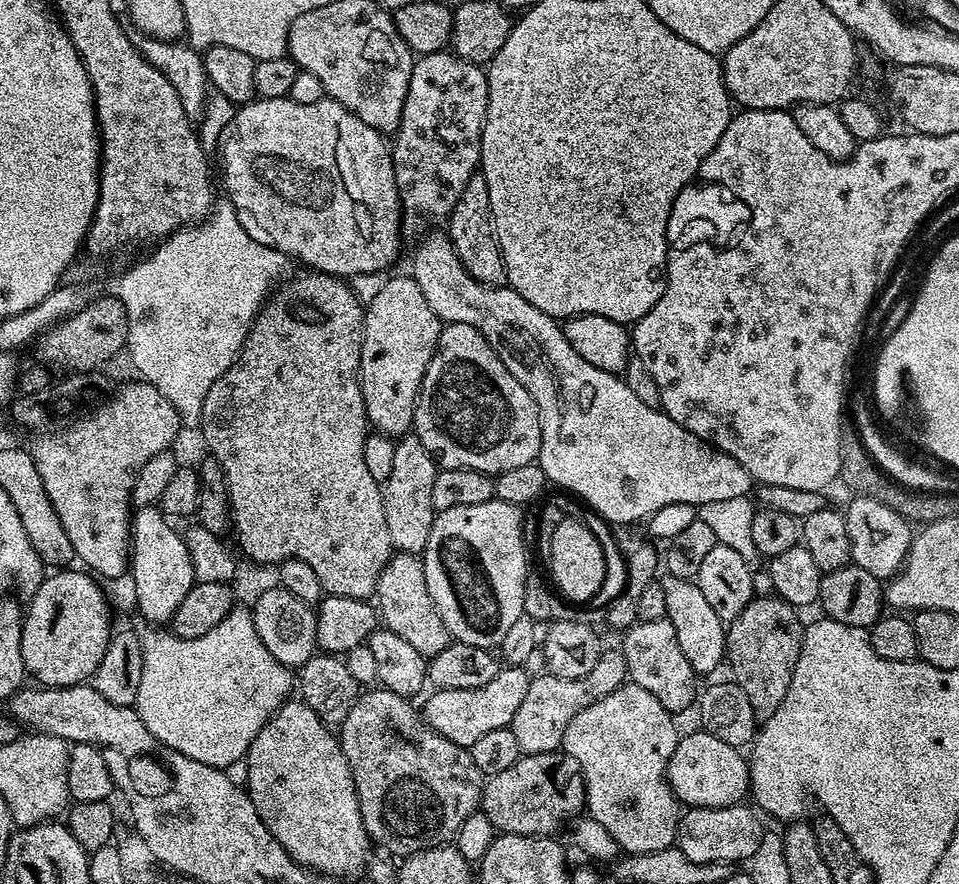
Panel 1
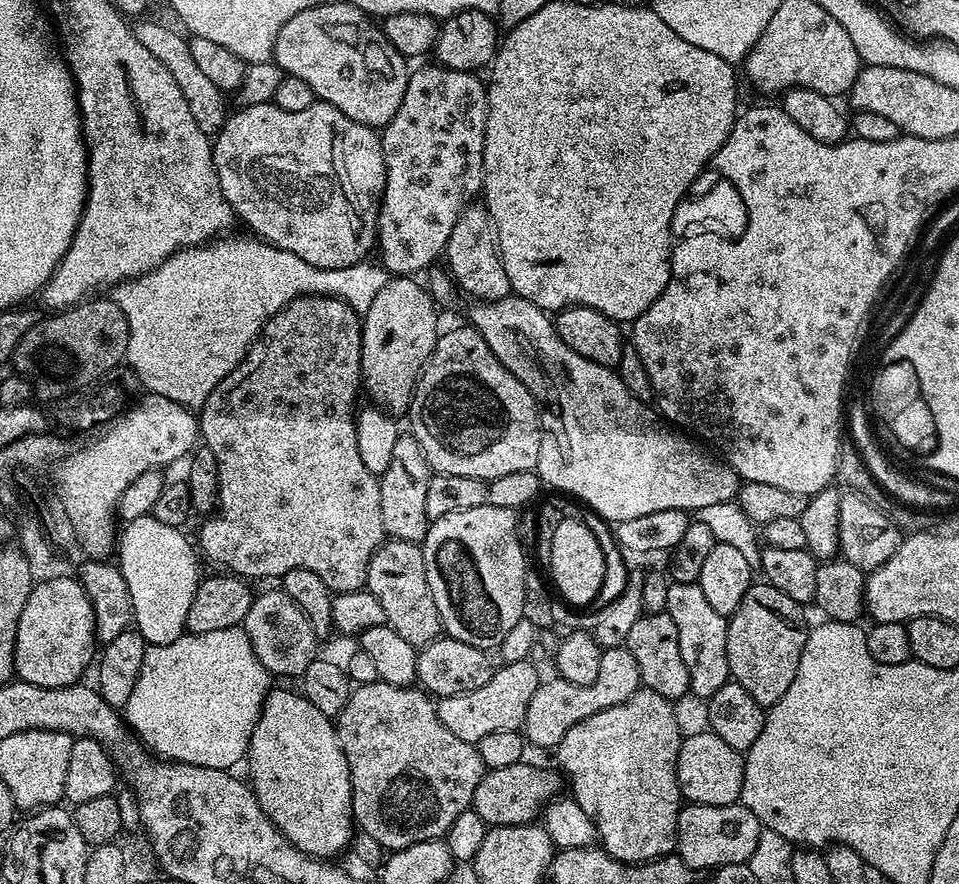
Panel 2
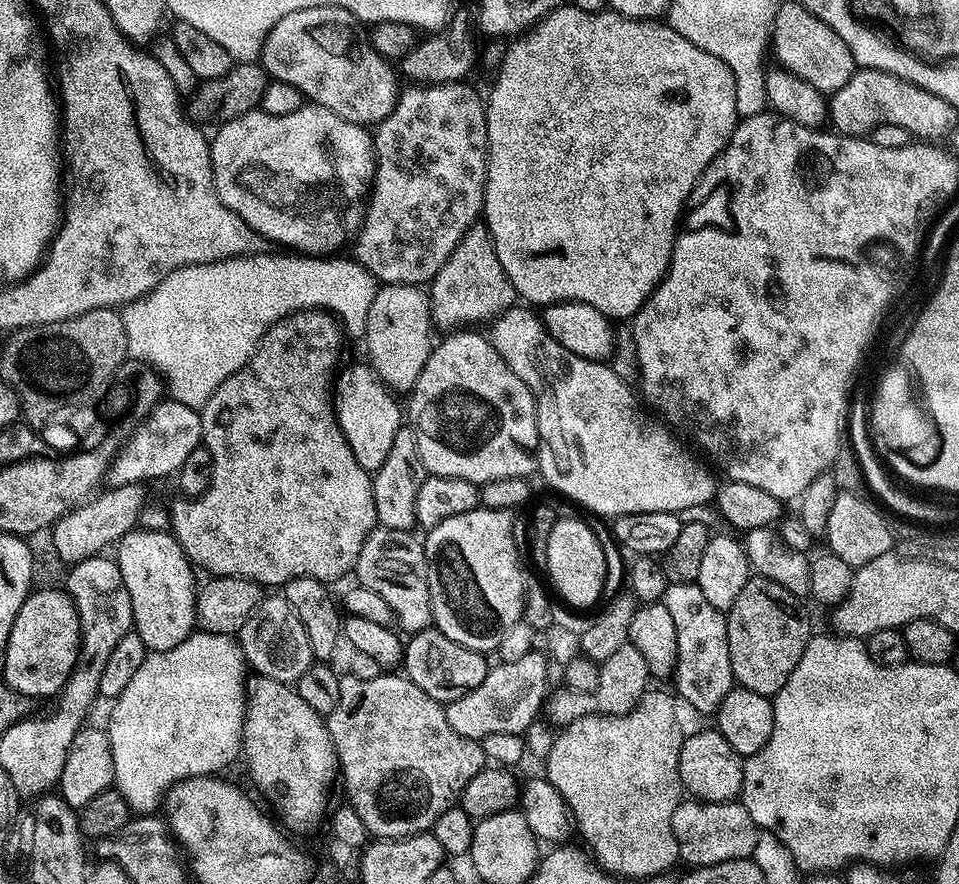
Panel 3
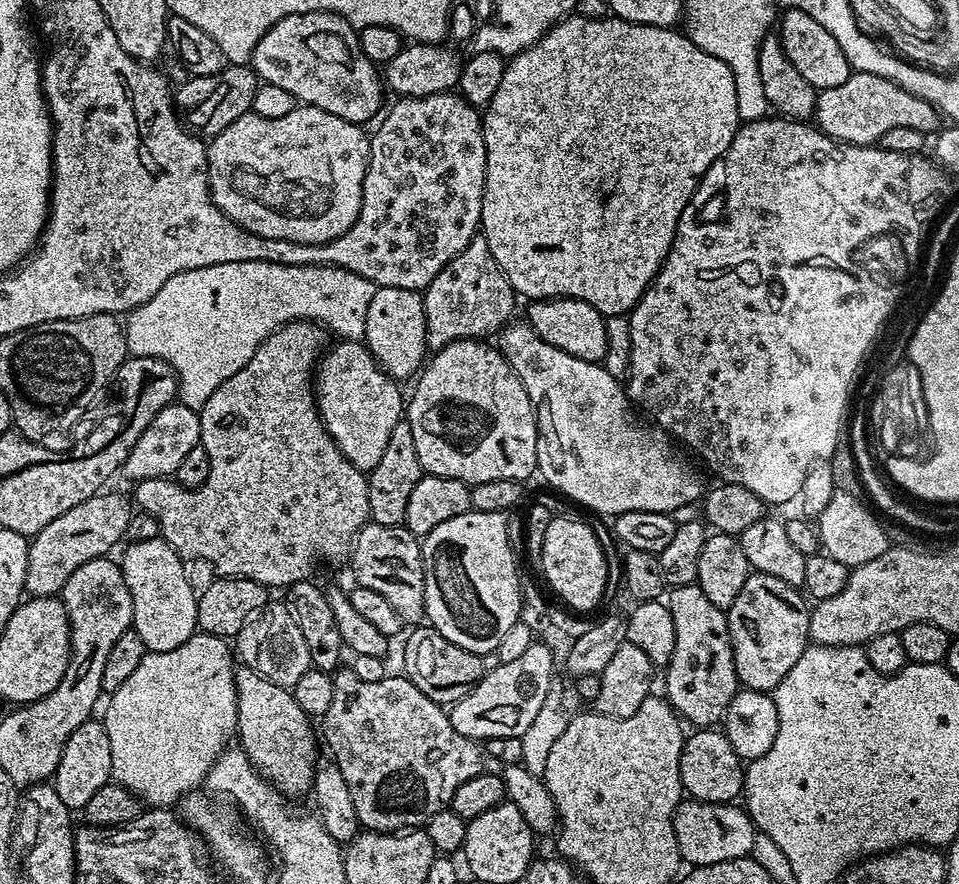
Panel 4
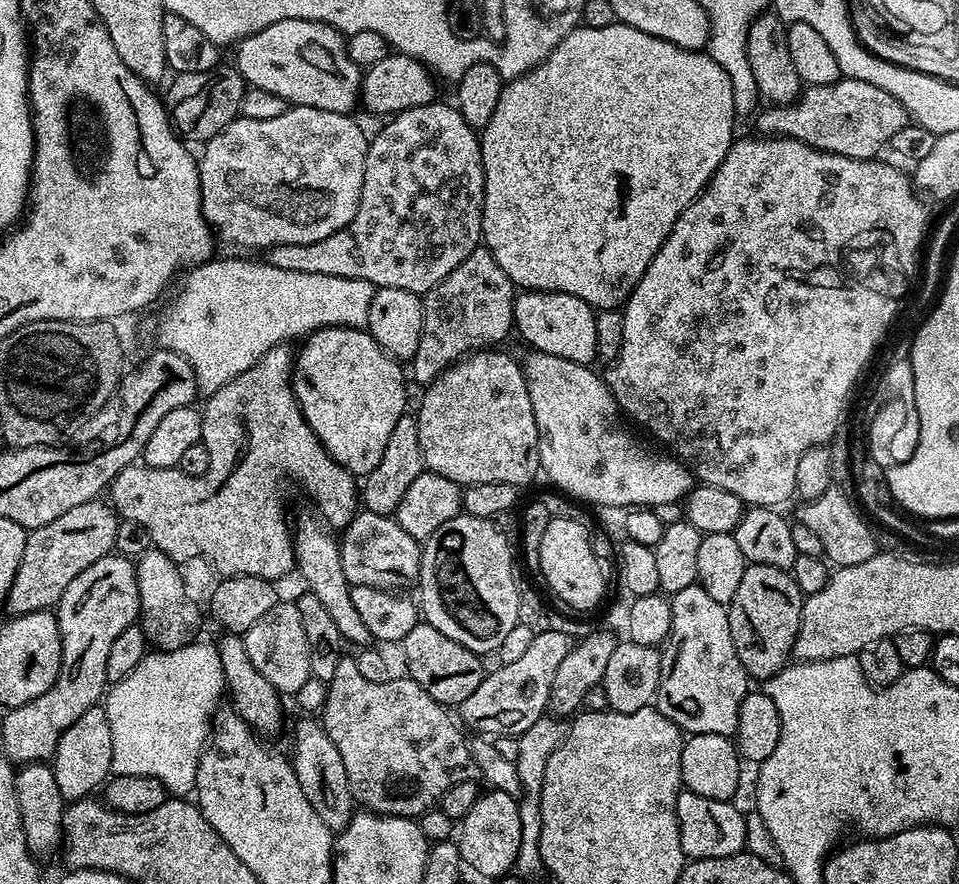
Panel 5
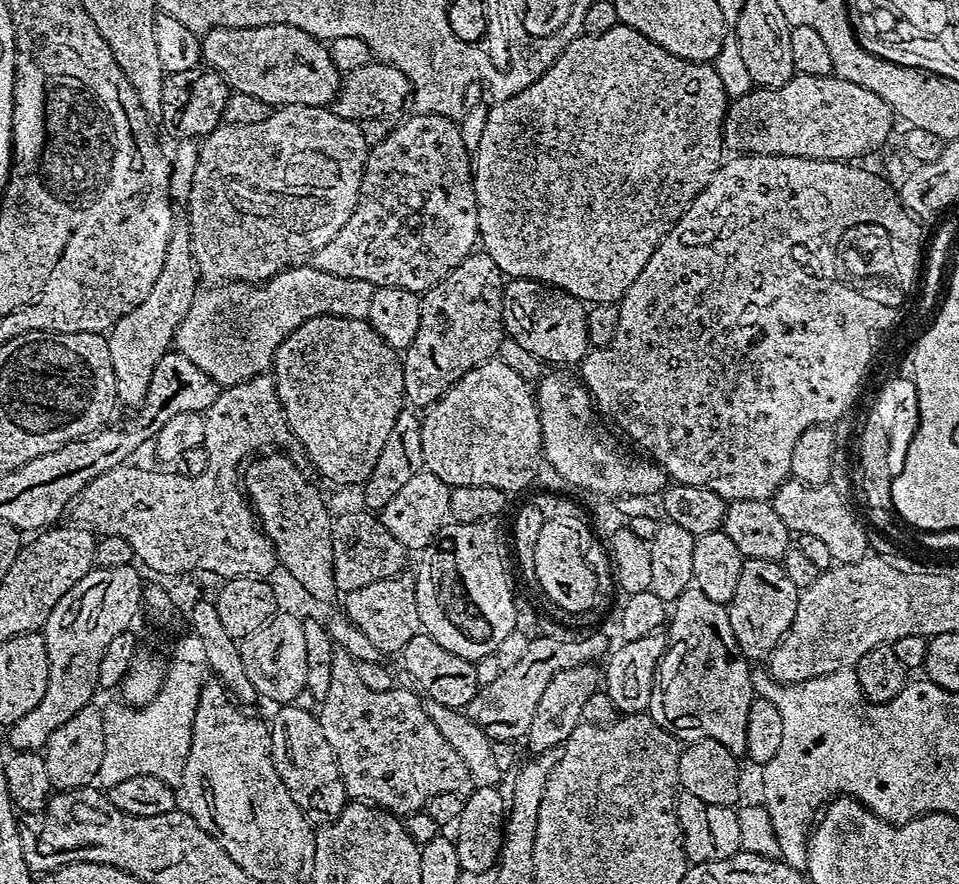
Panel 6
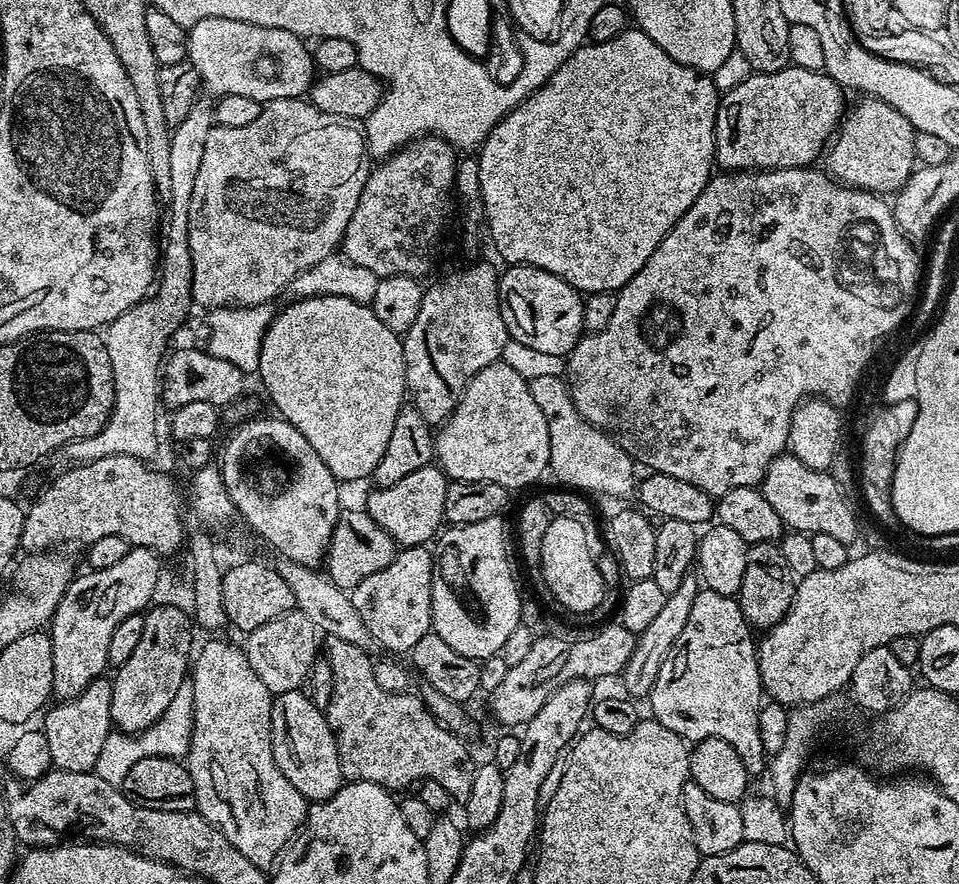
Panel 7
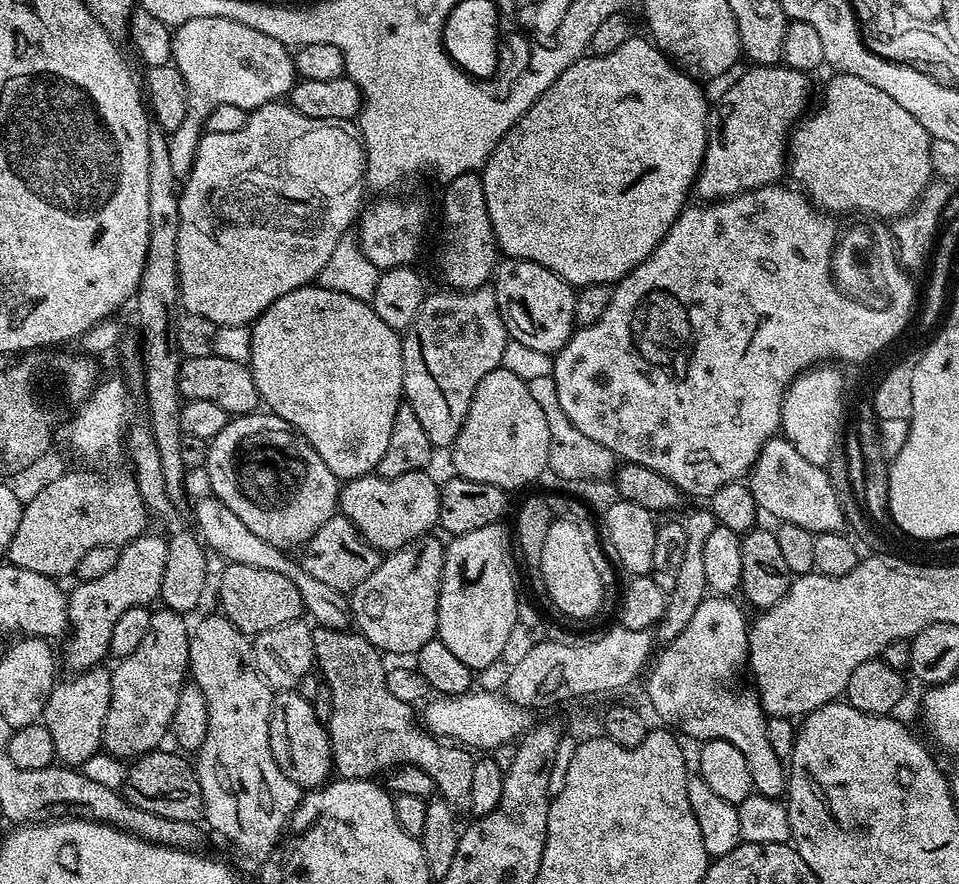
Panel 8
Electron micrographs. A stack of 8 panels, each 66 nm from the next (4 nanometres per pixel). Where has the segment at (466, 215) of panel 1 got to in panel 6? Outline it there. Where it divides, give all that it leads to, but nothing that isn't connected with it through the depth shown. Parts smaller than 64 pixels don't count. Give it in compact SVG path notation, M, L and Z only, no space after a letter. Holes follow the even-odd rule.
M473 250L442 282L420 296L418 334L414 334L414 342L402 352L404 395L413 405L427 406L440 400L462 374L499 353L506 339L505 283L498 262L488 252Z

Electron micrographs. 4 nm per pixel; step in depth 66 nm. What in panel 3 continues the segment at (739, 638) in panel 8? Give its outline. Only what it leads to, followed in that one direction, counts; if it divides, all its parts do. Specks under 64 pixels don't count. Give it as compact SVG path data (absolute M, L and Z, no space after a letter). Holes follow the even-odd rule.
M669 584L664 591L663 604L670 610L670 619L674 621L676 631L676 670L674 681L680 691L679 699L697 708L700 712L715 713L716 708L726 698L726 694L734 686L732 667L730 666L730 650L728 649L728 617L721 609L710 606L706 594L695 584Z

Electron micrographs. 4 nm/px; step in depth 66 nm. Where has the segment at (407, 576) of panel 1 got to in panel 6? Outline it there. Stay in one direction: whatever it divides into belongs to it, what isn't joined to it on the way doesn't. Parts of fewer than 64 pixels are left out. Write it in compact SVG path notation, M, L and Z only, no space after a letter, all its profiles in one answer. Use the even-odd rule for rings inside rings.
M359 511L337 515L332 526L334 574L337 585L345 593L353 592L355 588L362 586L370 586L370 582L380 582L391 576L399 576L405 571L404 544L388 532L383 520L371 511Z

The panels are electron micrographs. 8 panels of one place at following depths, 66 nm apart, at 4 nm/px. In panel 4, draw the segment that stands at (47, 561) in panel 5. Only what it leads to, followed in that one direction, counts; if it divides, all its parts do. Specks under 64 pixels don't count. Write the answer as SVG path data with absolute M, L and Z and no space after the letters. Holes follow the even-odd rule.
M109 490L96 493L50 522L31 539L27 556L25 591L31 597L59 595L67 578L89 561L105 557L126 535L132 515L131 501Z

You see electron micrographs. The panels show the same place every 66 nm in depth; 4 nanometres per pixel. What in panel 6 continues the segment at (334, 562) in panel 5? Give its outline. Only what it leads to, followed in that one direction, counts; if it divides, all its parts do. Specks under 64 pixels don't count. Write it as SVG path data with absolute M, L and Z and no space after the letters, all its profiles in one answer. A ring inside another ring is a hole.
M268 450L249 459L242 468L242 488L261 527L276 547L279 563L300 581L309 597L328 600L338 592L332 541L334 516L328 513L328 504L319 486L280 451L284 450Z

